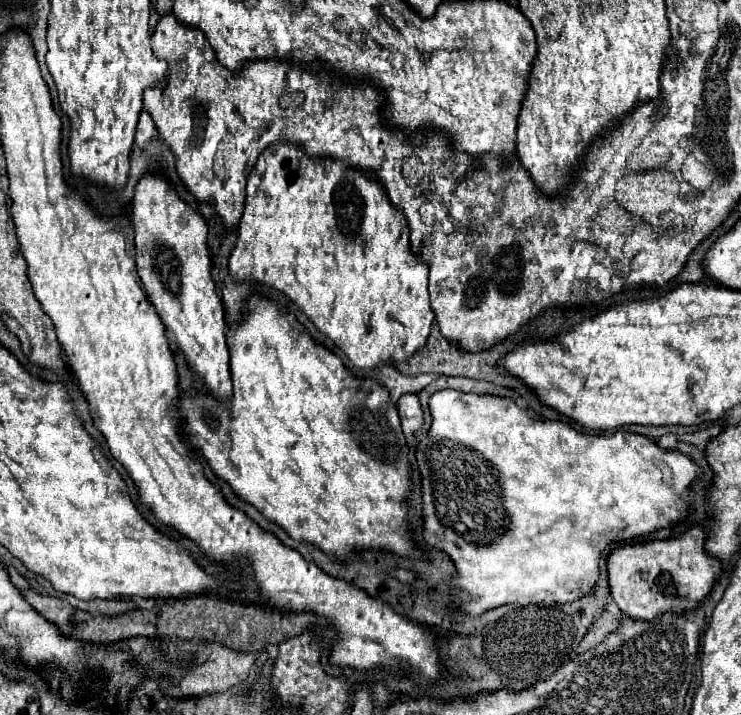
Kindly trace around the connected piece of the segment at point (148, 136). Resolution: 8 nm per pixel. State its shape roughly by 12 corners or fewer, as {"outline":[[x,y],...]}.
{"outline":[[142,108],[136,128],[136,146],[144,148],[154,136],[156,126]]}

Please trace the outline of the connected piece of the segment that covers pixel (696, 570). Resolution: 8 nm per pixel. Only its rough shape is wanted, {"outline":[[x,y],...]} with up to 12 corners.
{"outline":[[704,530],[622,544],[606,562],[622,614],[698,608],[722,572]]}

